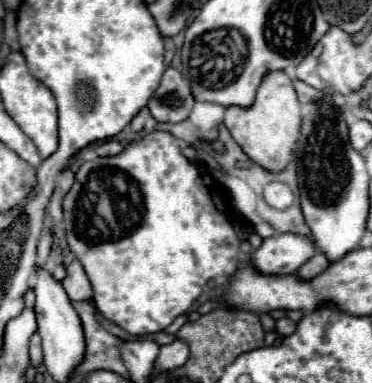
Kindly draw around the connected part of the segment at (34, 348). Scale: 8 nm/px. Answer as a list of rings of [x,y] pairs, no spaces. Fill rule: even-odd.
[[[35,332],[31,336],[31,344],[29,344],[29,360],[31,360],[31,366],[39,366],[43,362],[43,354],[41,354],[41,336]]]

